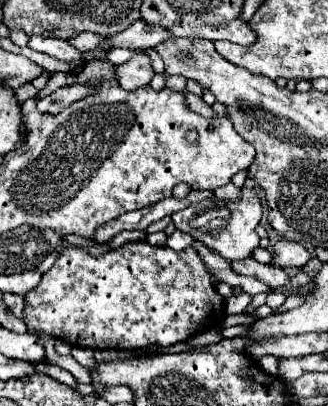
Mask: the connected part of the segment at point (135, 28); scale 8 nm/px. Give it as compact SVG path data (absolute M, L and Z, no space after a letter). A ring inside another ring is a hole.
M139 19L129 29L125 29L121 35L111 37L111 47L125 47L125 49L153 49L155 45L167 41L171 35L165 31L165 27L149 27L149 23L143 23Z

